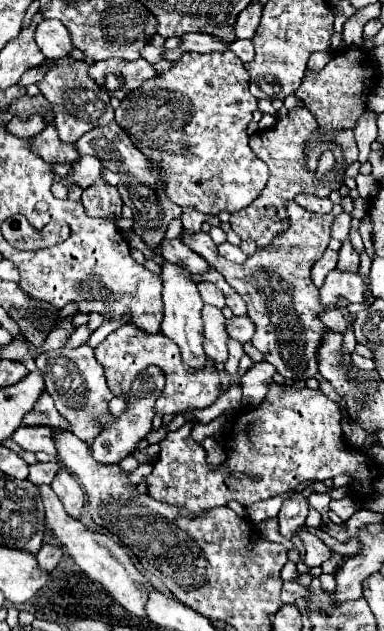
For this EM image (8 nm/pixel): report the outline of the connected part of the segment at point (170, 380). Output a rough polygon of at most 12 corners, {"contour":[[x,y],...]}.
{"contour":[[127,323],[95,347],[115,397],[149,365],[165,375],[155,413],[205,409],[221,395],[215,361],[183,363],[163,333]]}

